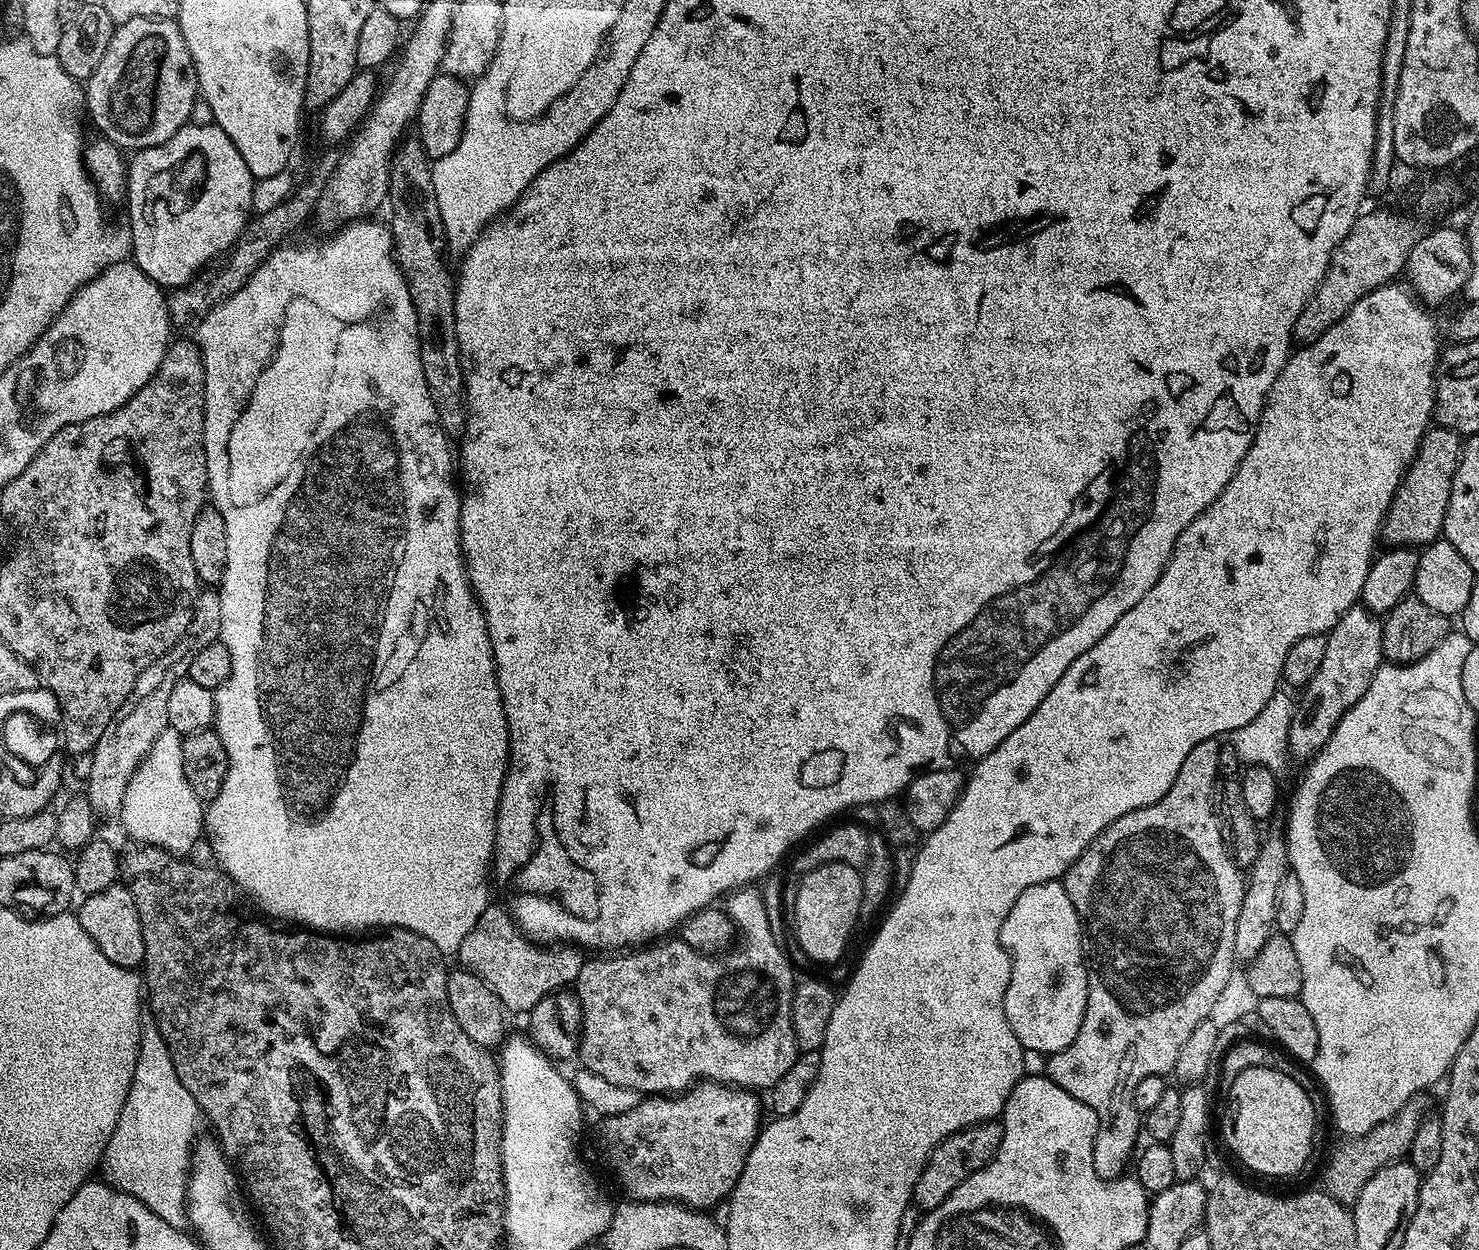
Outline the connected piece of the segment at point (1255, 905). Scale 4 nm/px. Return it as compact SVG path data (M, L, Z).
M1265 835L1260 842L1258 858L1254 858L1252 867L1246 876L1242 906L1238 910L1238 922L1234 922L1233 957L1237 961L1251 962L1256 953L1266 946L1269 937L1274 934L1276 919L1274 918L1274 902L1278 895L1278 882L1289 871L1288 842L1283 835Z

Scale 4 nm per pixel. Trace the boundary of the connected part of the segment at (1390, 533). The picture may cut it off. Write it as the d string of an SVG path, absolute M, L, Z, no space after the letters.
M1432 426L1424 433L1420 439L1420 451L1412 459L1411 464L1405 472L1402 482L1392 499L1392 505L1388 508L1388 513L1384 515L1384 526L1382 529L1383 539L1392 546L1427 546L1441 535L1444 526L1444 515L1448 509L1448 499L1450 498L1450 486L1456 473L1456 464L1460 461L1460 450L1462 447L1462 437L1459 432L1454 432L1450 428L1443 426Z

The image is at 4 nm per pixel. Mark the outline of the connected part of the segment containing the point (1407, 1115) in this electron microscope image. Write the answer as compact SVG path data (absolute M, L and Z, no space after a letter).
M1420 1098L1409 1100L1406 1106L1402 1106L1402 1110L1398 1110L1398 1114L1394 1114L1374 1130L1364 1136L1345 1139L1345 1144L1338 1145L1328 1160L1328 1169L1324 1172L1323 1191L1333 1196L1339 1204L1351 1206L1356 1203L1362 1186L1366 1186L1366 1182L1374 1178L1377 1170L1396 1160L1405 1159L1410 1150L1410 1142L1414 1142L1414 1134L1426 1115L1422 1101Z

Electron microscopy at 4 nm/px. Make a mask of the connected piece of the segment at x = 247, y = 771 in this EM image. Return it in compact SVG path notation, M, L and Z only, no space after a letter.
M365 218L365 219L362 219L362 220L353 220L353 221L352 221L352 223L351 223L351 224L345 224L345 225L343 225L343 227L341 227L341 228L340 228L340 229L339 229L339 230L336 230L336 231L333 231L333 232L336 232L336 233L334 233L334 234L333 234L333 236L332 236L332 237L330 237L330 238L329 238L329 240L324 240L324 241L322 241L322 242L321 242L321 244L290 244L290 243L291 243L291 242L288 242L288 243L285 243L285 244L284 244L284 245L283 245L283 246L280 246L280 247L278 247L278 248L276 248L276 250L275 250L275 252L273 252L273 253L272 253L272 255L271 255L271 256L268 256L268 257L266 257L266 258L265 258L265 260L264 260L264 261L263 261L263 262L262 262L262 263L261 263L261 264L260 264L260 265L259 265L259 266L257 266L257 269L256 269L256 270L254 270L254 272L253 272L253 273L252 273L252 274L250 274L250 276L249 276L249 280L248 280L248 281L247 281L247 282L245 282L245 284L244 284L244 285L243 285L243 286L242 286L242 287L241 287L241 288L240 288L240 289L238 289L238 291L237 291L237 292L236 292L236 293L235 293L235 294L233 294L233 295L232 295L232 296L230 296L230 297L227 297L227 298L226 298L226 299L224 299L224 300L223 300L223 301L221 301L221 303L220 303L220 304L216 304L216 305L214 305L214 306L213 306L213 308L212 308L212 309L210 309L210 311L209 311L209 312L208 312L208 313L206 313L206 314L205 314L205 316L204 316L204 317L203 317L203 319L201 319L201 321L200 321L200 323L199 323L199 324L197 324L197 325L195 325L195 328L194 328L194 332L196 332L196 336L195 336L195 335L194 335L194 340L195 340L195 343L196 343L196 344L197 344L197 345L198 345L198 347L199 347L199 349L200 349L200 357L201 357L201 358L202 358L202 359L203 359L203 360L204 360L204 453L205 453L205 454L206 454L206 470L207 470L207 471L208 471L208 490L209 490L209 493L210 493L210 500L211 500L211 503L212 503L212 504L213 504L213 505L214 505L214 507L216 507L216 509L217 509L217 510L218 510L218 511L220 511L220 513L221 513L221 514L222 514L222 522L224 522L224 523L225 523L225 524L226 524L226 566L225 566L225 567L224 567L224 580L223 580L223 581L222 581L222 582L221 582L221 583L220 583L220 584L219 584L219 585L218 585L218 595L219 595L219 598L220 598L220 638L219 638L219 643L222 643L222 644L224 644L224 645L225 645L225 646L226 646L226 650L230 650L230 678L226 678L226 682L225 682L225 683L224 683L224 684L223 684L223 685L222 685L222 687L221 687L221 688L217 688L217 689L215 689L215 692L214 692L214 695L215 695L215 698L216 698L216 718L215 718L215 721L214 721L214 730L215 730L215 731L216 731L216 732L217 732L217 734L219 734L219 736L220 736L220 741L221 741L221 742L222 742L222 746L223 746L223 747L224 747L224 749L225 749L225 750L226 750L226 754L227 754L227 755L228 755L228 773L227 773L227 774L226 774L226 778L225 778L225 779L224 779L224 781L223 781L223 782L222 782L222 790L221 790L221 791L220 791L220 792L219 792L219 793L218 793L218 794L217 794L217 795L216 795L216 796L215 796L215 798L214 798L214 799L213 799L213 800L211 800L211 802L210 802L210 803L209 803L209 804L208 804L208 805L207 805L207 808L208 808L208 837L207 837L207 839L208 839L208 840L209 840L209 841L210 841L210 843L212 843L212 845L213 845L213 846L214 846L214 854L215 854L215 855L216 855L216 864L217 864L217 865L218 865L218 867L219 867L219 869L220 869L220 871L221 871L221 872L225 872L225 873L226 873L226 874L227 874L227 876L228 876L228 877L230 877L230 878L231 878L231 879L232 879L232 880L233 880L233 881L234 881L234 883L235 883L235 884L237 884L237 887L238 887L238 888L239 888L239 891L240 891L240 892L241 892L241 893L244 893L244 892L248 892L248 896L249 896L249 898L250 898L250 899L252 899L252 900L257 900L257 902L258 902L258 903L260 903L260 904L261 904L261 906L262 906L262 907L264 907L264 908L265 908L265 910L266 910L266 911L268 911L268 912L269 912L269 914L270 914L270 915L272 915L272 916L281 916L281 918L282 918L282 919L284 919L284 920L293 920L293 922L294 922L294 923L296 923L296 924L293 924L293 925L296 925L296 926L311 926L311 927L312 927L312 928L313 928L313 929L315 929L315 931L317 931L317 932L319 932L319 933L321 933L321 934L356 934L356 933L359 933L359 932L356 932L356 931L358 931L358 930L359 930L359 928L360 928L360 924L380 924L380 925L376 925L376 926L391 926L391 927L394 927L394 928L402 928L402 929L404 929L404 931L406 931L406 932L413 932L413 934L414 934L414 935L415 935L415 936L421 936L421 937L422 937L422 938L423 938L423 940L426 940L426 941L428 941L428 943L429 943L429 944L433 944L433 945L434 945L434 946L438 946L438 950L439 950L439 951L440 951L440 952L442 952L442 953L445 953L445 954L451 954L451 952L452 952L452 954L456 954L456 953L459 953L459 950L460 950L460 947L461 947L461 946L462 946L462 938L466 938L466 934L470 934L470 930L474 930L474 926L475 926L475 925L476 925L476 923L477 923L477 922L478 922L478 918L482 918L482 914L483 914L483 913L484 913L484 911L486 911L486 910L487 910L487 908L488 908L488 906L489 906L489 903L490 903L490 897L488 897L488 876L489 876L489 880L490 880L490 869L491 869L491 868L492 868L492 867L493 867L493 864L494 864L494 853L495 853L495 851L496 851L496 815L497 815L497 814L498 814L498 806L499 806L499 805L500 805L500 795L501 795L501 794L502 794L502 786L503 786L503 785L504 785L504 779L505 779L505 778L506 778L506 774L507 774L507 773L508 773L508 723L507 723L507 722L506 722L506 710L505 710L505 709L504 709L504 707L503 707L503 706L502 706L502 694L501 694L501 693L500 693L500 687L499 687L499 686L498 686L498 682L497 682L497 681L496 681L496 659L495 659L495 658L494 658L494 654L493 654L493 653L492 653L492 643L491 643L491 642L490 642L490 634L489 634L489 633L488 633L488 627L487 627L487 626L486 626L486 618L485 618L485 617L484 617L484 612L483 612L483 611L482 611L482 609L481 609L481 608L480 608L480 603L478 603L478 601L477 601L477 600L476 600L476 596L475 596L475 595L474 595L474 593L473 593L473 592L472 592L472 585L471 585L471 584L469 584L469 583L468 583L468 570L467 570L467 568L465 568L465 566L464 566L464 557L463 557L463 555L462 555L462 553L461 553L461 551L460 551L460 498L461 498L461 493L460 493L460 492L459 492L459 491L458 491L458 484L457 484L457 481L456 481L456 484L455 484L455 482L454 482L454 481L452 481L452 468L453 468L453 472L454 472L454 452L453 452L453 449L452 449L452 452L451 452L451 450L450 450L450 449L448 449L448 441L450 441L450 440L449 440L449 437L448 437L448 436L447 436L447 435L446 435L446 433L445 433L445 430L444 430L444 427L443 427L443 425L441 425L441 424L440 424L440 417L439 417L439 416L438 416L438 414L437 414L437 413L436 413L436 412L435 412L435 406L434 406L434 402L432 402L432 401L431 401L431 396L430 396L430 390L429 390L429 389L428 389L428 388L427 388L427 382L426 382L426 376L425 376L425 374L424 374L424 373L423 373L423 368L422 368L422 358L421 358L421 357L420 357L420 346L419 346L419 332L418 332L418 318L417 318L417 317L416 317L416 314L415 314L415 304L414 304L414 302L412 302L412 301L411 301L411 296L410 296L410 290L409 290L409 289L408 289L408 288L407 288L407 282L406 282L406 280L405 280L405 279L404 279L404 275L403 275L403 273L402 273L402 272L401 272L401 271L400 271L400 267L399 267L399 265L398 265L398 264L397 264L397 258L396 258L396 256L395 256L395 255L394 255L394 253L393 253L393 241L392 241L392 235L391 235L391 233L390 233L390 232L389 232L389 229L388 229L388 228L387 228L387 227L385 227L385 225L384 225L384 224L383 224L383 223L382 223L382 225L380 225L380 224L375 224L375 222L374 222L374 221L375 221L375 219L372 219L372 218Z

